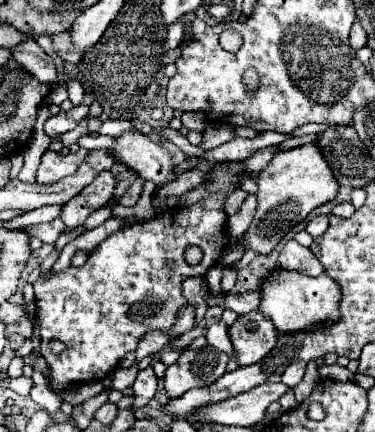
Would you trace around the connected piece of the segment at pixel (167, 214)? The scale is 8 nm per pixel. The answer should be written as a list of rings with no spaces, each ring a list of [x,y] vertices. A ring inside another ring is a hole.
[[[222,163],[214,169],[210,179],[206,181],[206,187],[210,191],[210,197],[204,201],[192,205],[192,207],[172,207],[164,211],[164,215],[158,215],[150,221],[136,221],[130,227],[122,227],[120,231],[112,233],[104,243],[100,243],[88,257],[88,261],[82,267],[68,267],[62,273],[50,275],[48,279],[38,279],[34,283],[36,291],[36,307],[40,313],[40,327],[42,327],[42,345],[40,351],[50,367],[50,387],[56,395],[64,393],[72,383],[90,383],[90,381],[102,381],[106,375],[110,375],[118,363],[124,359],[126,353],[136,351],[140,339],[154,329],[170,329],[174,325],[174,317],[180,307],[186,305],[182,297],[182,281],[186,277],[202,277],[206,271],[214,265],[214,261],[224,251],[224,245],[228,241],[228,233],[224,227],[226,213],[222,211],[222,199],[224,193],[238,187],[240,177],[250,175],[256,179],[256,173],[244,171],[238,163]],[[198,245],[204,253],[202,261],[198,265],[188,265],[184,259],[186,247]],[[168,261],[176,263],[174,275],[166,275],[162,269]],[[50,339],[60,339],[66,349],[60,355],[54,355],[48,349]]]

